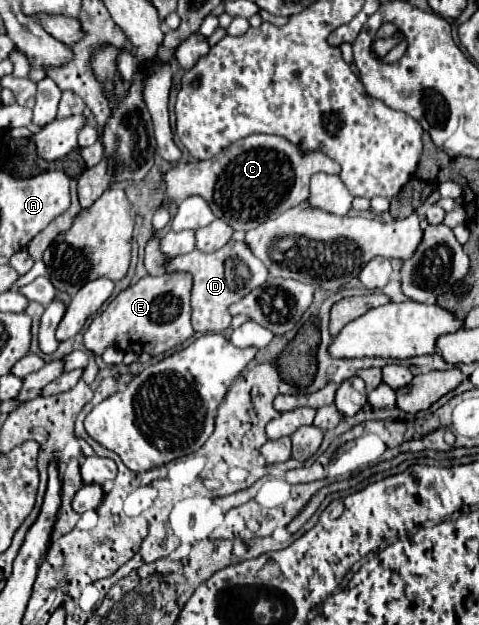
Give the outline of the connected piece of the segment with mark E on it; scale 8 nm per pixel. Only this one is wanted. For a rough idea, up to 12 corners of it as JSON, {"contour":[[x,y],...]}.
{"contour":[[189,272],[145,276],[85,330],[95,356],[193,336]]}

